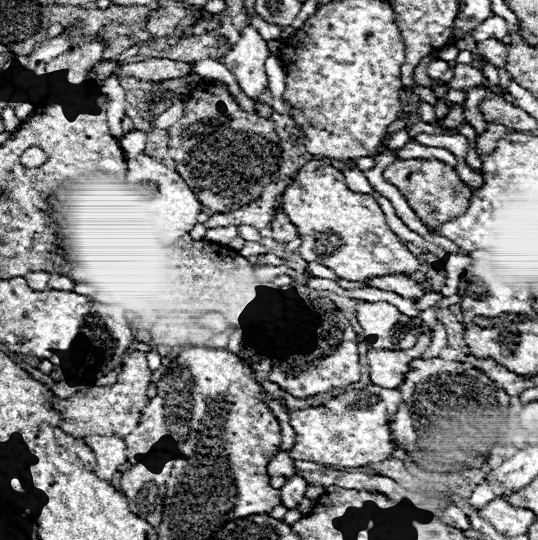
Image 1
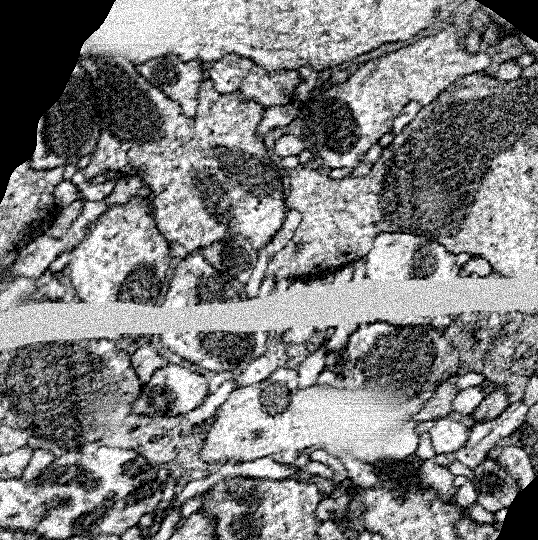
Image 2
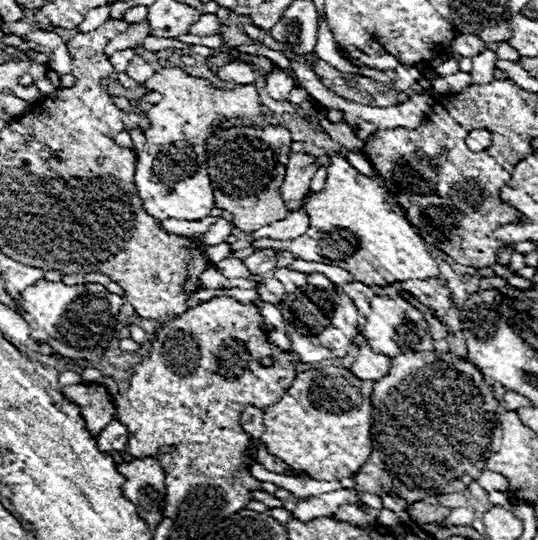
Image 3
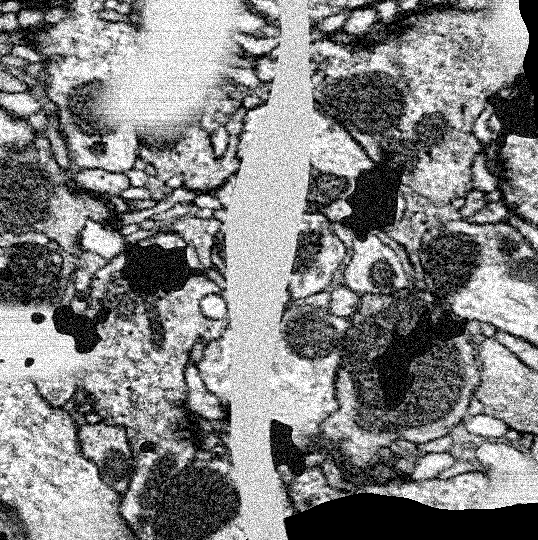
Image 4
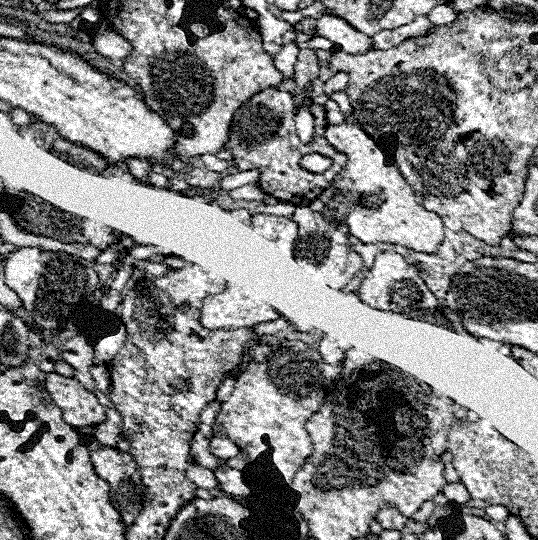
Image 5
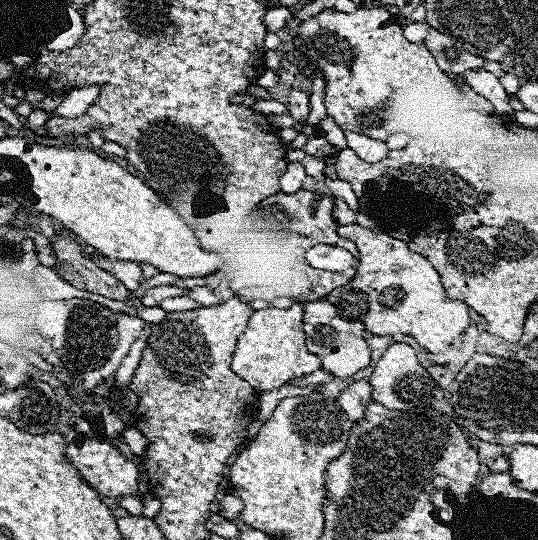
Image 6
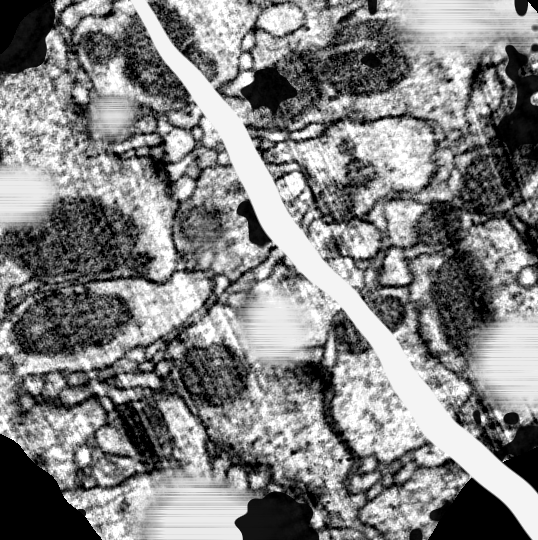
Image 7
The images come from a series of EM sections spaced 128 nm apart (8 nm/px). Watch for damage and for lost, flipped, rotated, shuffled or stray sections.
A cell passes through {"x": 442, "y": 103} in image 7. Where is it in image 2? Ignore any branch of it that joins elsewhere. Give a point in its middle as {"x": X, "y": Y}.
{"x": 252, "y": 513}

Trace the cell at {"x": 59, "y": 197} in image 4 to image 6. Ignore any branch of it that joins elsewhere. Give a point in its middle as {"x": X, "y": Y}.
{"x": 72, "y": 265}

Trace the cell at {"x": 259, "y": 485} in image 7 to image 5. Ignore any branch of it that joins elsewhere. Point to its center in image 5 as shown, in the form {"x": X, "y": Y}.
{"x": 101, "y": 377}

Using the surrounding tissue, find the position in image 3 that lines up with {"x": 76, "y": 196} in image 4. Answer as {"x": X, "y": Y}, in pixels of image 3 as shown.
{"x": 143, "y": 236}

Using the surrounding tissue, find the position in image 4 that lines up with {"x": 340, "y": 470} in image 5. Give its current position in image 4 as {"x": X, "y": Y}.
{"x": 357, "y": 418}

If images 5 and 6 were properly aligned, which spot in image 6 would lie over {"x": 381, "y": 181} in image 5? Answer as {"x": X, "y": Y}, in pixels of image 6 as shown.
{"x": 393, "y": 272}

